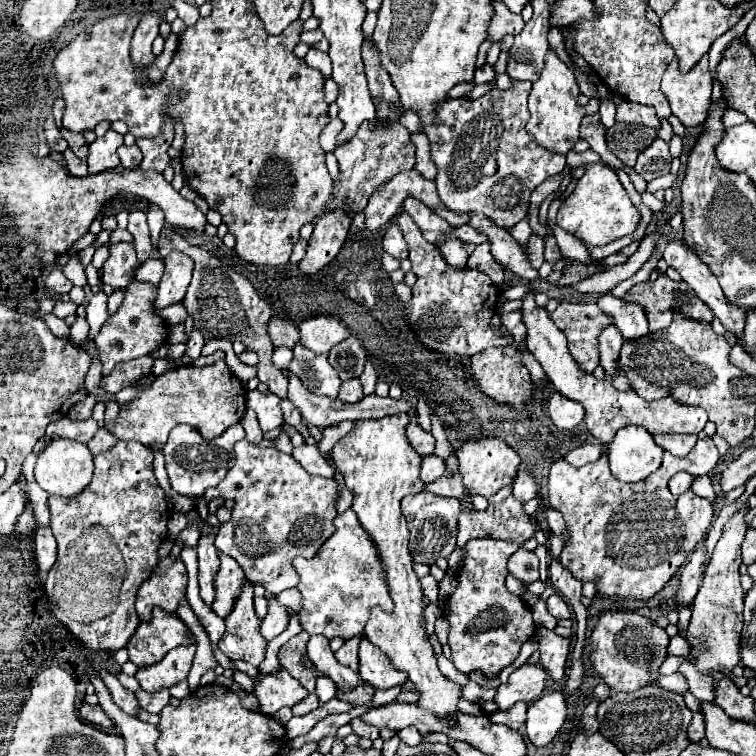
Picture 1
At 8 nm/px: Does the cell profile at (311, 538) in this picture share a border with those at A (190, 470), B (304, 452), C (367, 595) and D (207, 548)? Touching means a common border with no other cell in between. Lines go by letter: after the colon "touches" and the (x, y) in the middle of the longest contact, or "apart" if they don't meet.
A: touches (228, 470)
B: touches (309, 471)
C: touches (314, 554)
D: touches (214, 543)

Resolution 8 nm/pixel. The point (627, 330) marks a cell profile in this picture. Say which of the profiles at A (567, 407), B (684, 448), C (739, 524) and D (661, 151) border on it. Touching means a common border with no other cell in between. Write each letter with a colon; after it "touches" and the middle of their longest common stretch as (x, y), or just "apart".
A: apart
B: apart
C: apart
D: apart

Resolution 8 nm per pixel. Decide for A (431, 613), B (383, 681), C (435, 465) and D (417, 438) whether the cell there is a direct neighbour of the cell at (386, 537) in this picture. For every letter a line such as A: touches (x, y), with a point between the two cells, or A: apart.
A: touches (425, 623)
B: touches (387, 656)
C: touches (419, 472)
D: touches (410, 443)

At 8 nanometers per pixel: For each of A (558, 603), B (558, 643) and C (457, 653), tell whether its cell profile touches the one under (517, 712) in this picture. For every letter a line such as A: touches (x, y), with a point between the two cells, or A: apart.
A: apart
B: apart
C: apart

